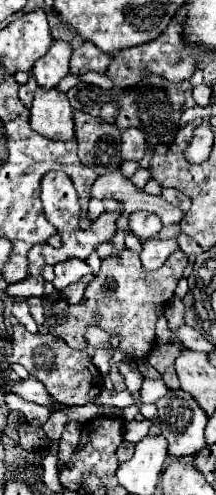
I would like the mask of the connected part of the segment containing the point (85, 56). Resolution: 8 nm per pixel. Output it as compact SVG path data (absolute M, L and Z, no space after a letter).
M85 41L79 49L73 51L71 71L73 69L81 69L81 73L87 73L87 71L105 71L109 67L109 61L111 61L109 53L101 51L91 41Z

